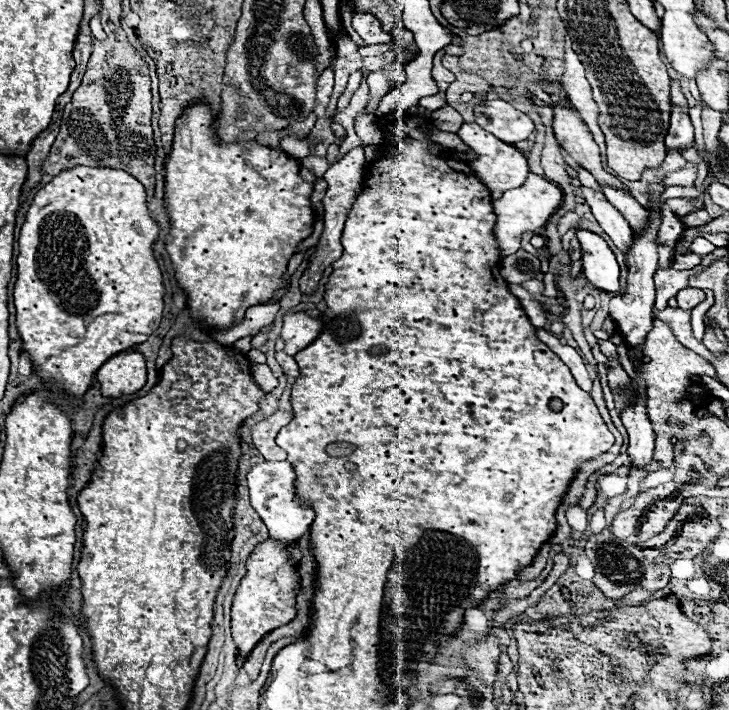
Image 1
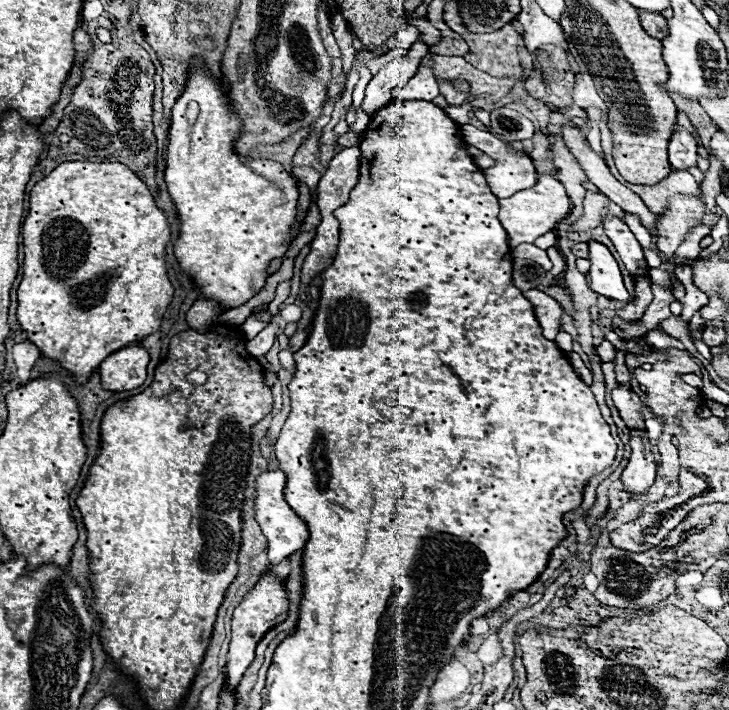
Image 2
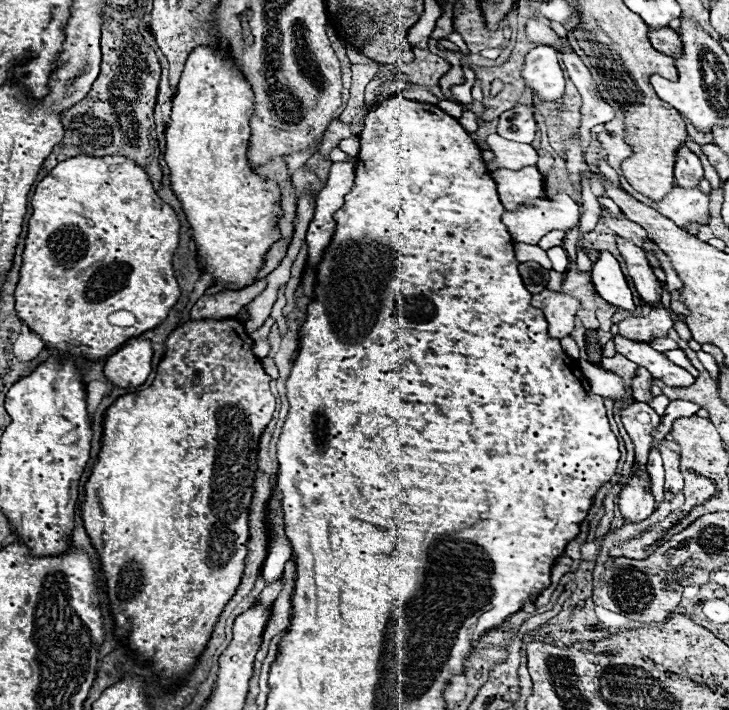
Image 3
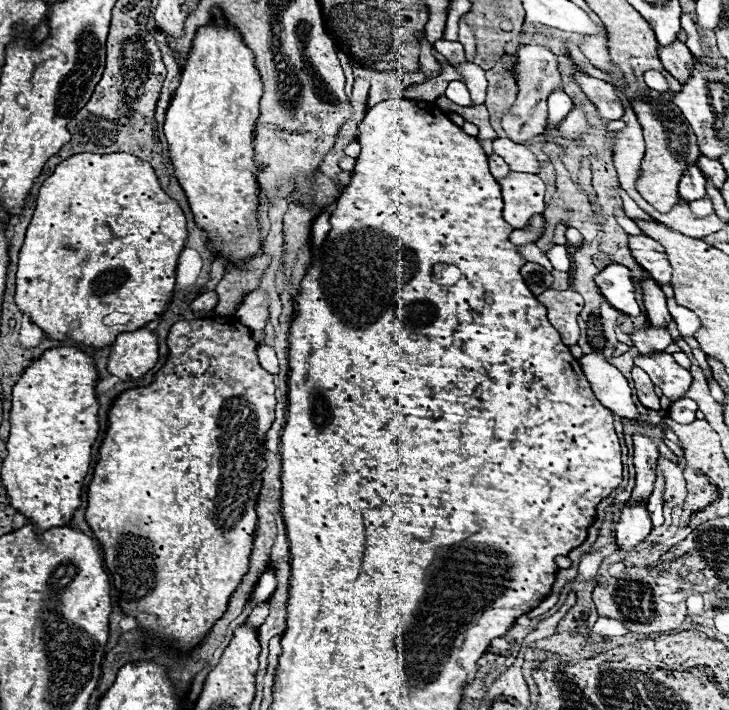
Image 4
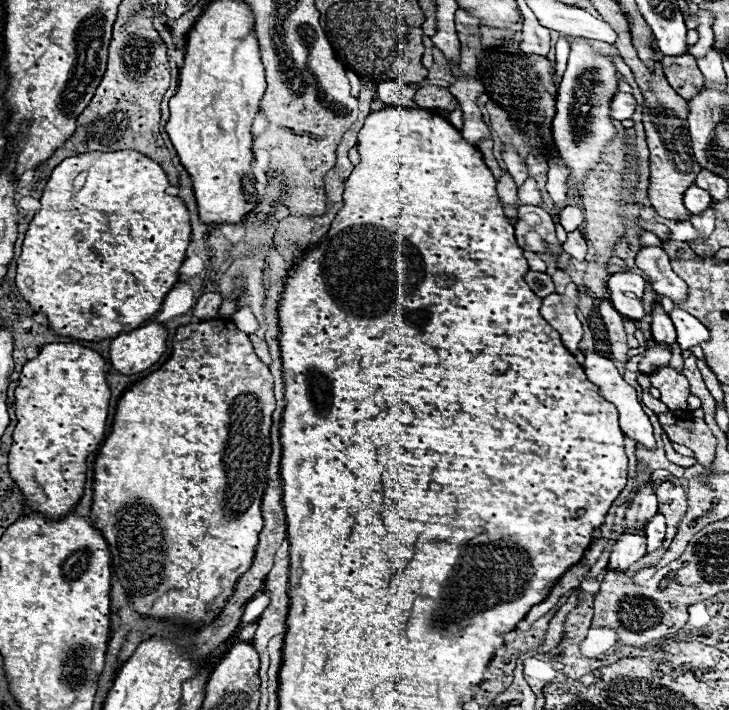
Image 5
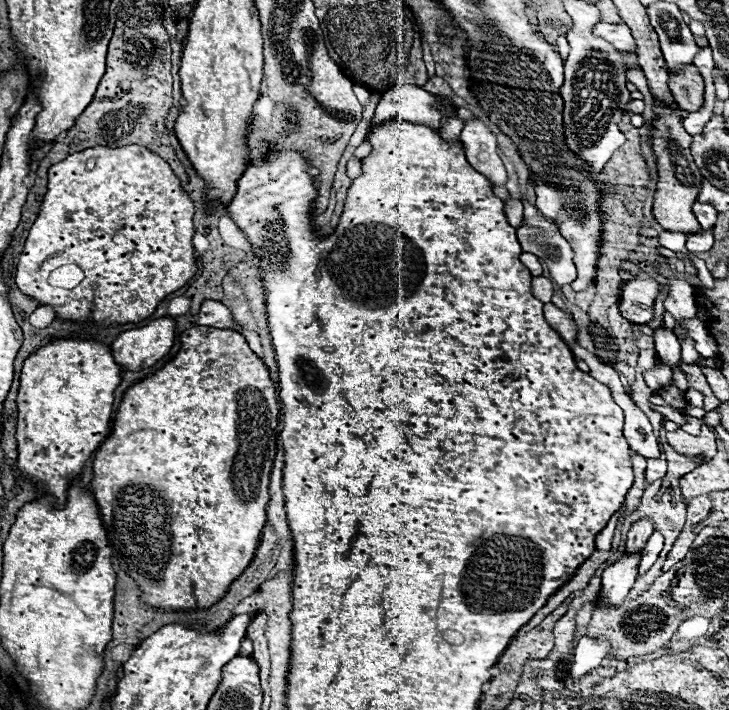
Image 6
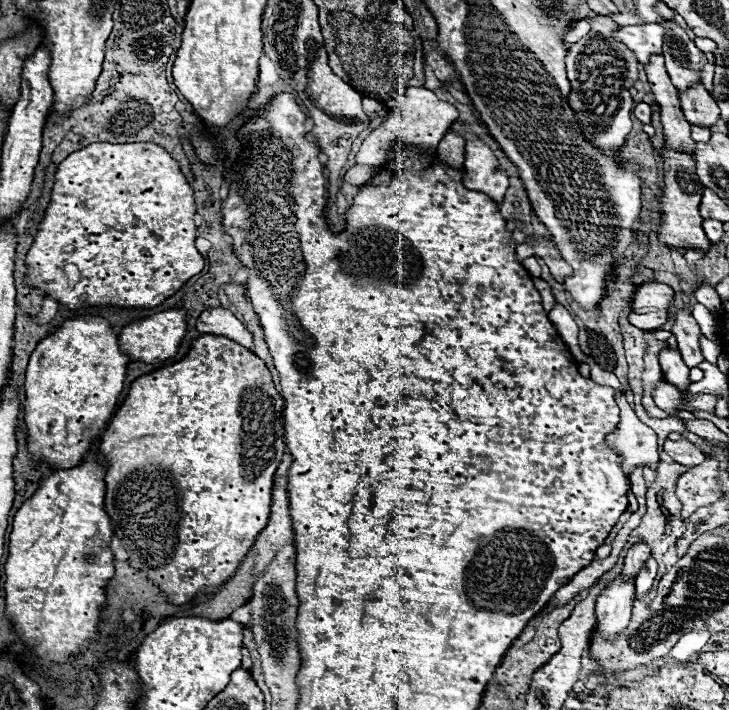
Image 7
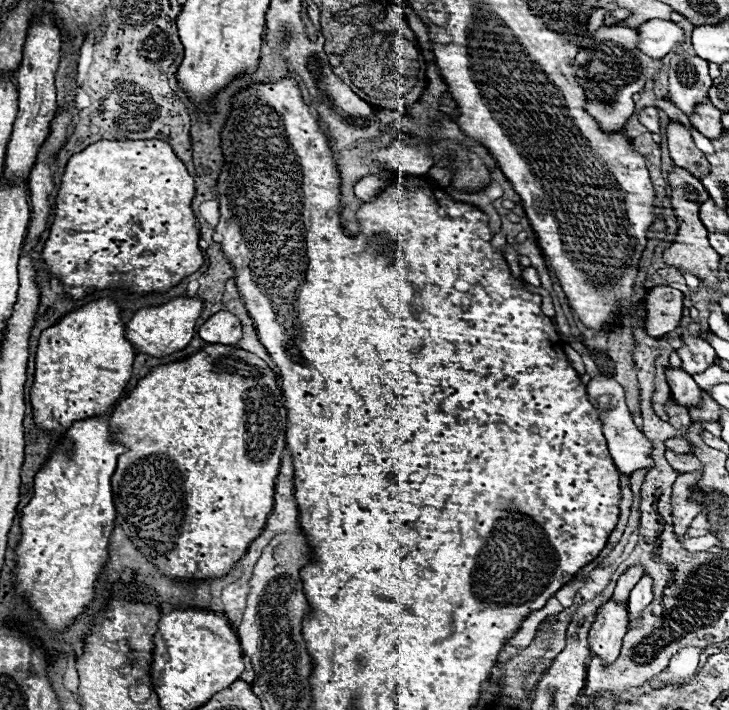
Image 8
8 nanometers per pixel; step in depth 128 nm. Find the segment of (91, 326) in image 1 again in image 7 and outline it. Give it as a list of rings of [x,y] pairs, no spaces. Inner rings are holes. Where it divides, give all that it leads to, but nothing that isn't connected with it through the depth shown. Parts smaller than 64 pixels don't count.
[[[96,142],[96,144],[90,144],[78,152],[72,152],[64,162],[58,164],[50,206],[46,208],[46,216],[44,216],[40,230],[36,234],[36,240],[34,240],[34,244],[26,256],[26,266],[28,266],[26,280],[30,286],[44,290],[48,296],[56,298],[56,302],[60,302],[68,308],[80,308],[80,306],[88,306],[88,304],[92,304],[92,306],[102,304],[102,306],[114,306],[114,308],[154,308],[154,306],[162,304],[168,296],[172,296],[178,288],[182,288],[192,276],[196,276],[204,268],[204,258],[194,246],[194,240],[196,240],[194,214],[196,214],[194,190],[188,184],[186,176],[182,174],[178,162],[172,160],[172,156],[162,146],[152,144],[152,142],[134,142],[134,144]],[[66,264],[76,264],[80,270],[82,278],[76,282],[76,286],[68,286],[68,278],[62,272]]]

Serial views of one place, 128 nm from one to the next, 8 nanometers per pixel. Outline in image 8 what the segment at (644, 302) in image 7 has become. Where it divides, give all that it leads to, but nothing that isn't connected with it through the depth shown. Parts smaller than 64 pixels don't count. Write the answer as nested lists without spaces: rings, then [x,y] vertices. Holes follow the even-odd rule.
[[[656,286],[646,296],[646,332],[654,338],[664,338],[680,324],[684,310],[684,294],[670,286]]]

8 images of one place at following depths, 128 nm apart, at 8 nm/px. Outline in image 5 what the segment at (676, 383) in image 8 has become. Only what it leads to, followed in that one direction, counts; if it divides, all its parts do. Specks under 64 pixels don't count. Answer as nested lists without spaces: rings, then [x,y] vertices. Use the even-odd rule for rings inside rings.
[[[656,304],[652,310],[652,338],[658,344],[668,344],[668,346],[672,346],[676,342],[674,324],[672,324],[670,316],[662,310],[660,304]]]

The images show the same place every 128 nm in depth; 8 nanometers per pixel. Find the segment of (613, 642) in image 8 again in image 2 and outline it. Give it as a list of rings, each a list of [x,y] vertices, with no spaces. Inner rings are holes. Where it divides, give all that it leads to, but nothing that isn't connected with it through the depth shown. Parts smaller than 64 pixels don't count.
[[[632,432],[630,436],[632,456],[628,460],[628,466],[622,472],[622,484],[628,496],[642,496],[650,490],[656,478],[656,464],[650,452],[648,436],[644,432]]]

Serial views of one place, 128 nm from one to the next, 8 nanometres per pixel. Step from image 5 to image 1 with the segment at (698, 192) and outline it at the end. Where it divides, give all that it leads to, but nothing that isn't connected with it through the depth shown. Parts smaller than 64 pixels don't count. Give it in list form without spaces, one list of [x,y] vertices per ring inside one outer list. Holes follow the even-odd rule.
[[[672,108],[672,118],[670,118],[670,130],[666,136],[666,148],[668,150],[686,150],[694,146],[694,128],[686,112],[680,108]]]

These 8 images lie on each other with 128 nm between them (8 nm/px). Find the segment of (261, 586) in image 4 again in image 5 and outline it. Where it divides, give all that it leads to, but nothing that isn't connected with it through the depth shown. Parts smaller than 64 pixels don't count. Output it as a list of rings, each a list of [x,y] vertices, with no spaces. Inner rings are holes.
[[[260,590],[260,592],[258,592],[258,594],[244,606],[244,614],[240,616],[240,624],[238,624],[236,634],[238,634],[246,624],[258,620],[266,606],[268,606],[268,592],[266,592],[266,590]]]

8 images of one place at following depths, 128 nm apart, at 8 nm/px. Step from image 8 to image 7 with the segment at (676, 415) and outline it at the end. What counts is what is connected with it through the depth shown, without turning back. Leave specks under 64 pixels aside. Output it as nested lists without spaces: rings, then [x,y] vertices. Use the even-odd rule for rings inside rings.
[[[662,380],[656,386],[656,390],[654,390],[654,402],[656,402],[658,408],[662,408],[664,412],[668,412],[670,416],[676,416],[676,412],[684,410],[680,390],[674,388],[672,384],[668,384],[666,380]]]

